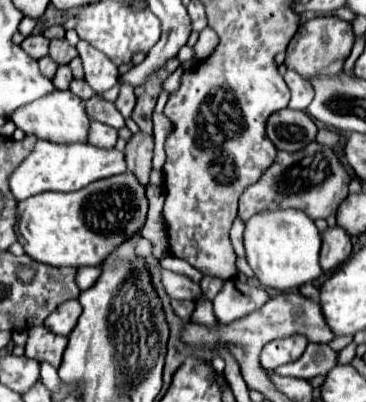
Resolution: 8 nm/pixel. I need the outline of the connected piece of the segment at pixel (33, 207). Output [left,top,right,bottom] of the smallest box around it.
[19,172,147,266]

